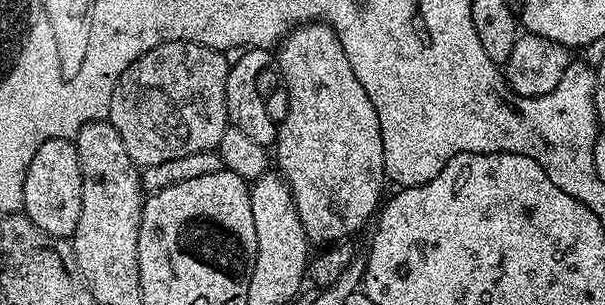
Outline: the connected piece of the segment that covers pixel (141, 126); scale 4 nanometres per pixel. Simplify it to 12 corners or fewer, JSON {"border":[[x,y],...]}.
{"border":[[166,42],[107,118],[142,168],[218,147],[224,51]]}

